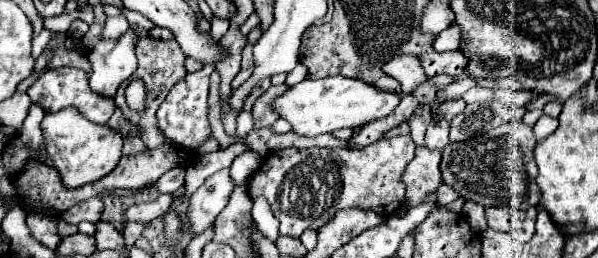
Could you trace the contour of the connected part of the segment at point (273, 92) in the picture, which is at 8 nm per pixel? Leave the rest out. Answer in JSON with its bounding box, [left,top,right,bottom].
[254,84,290,128]

